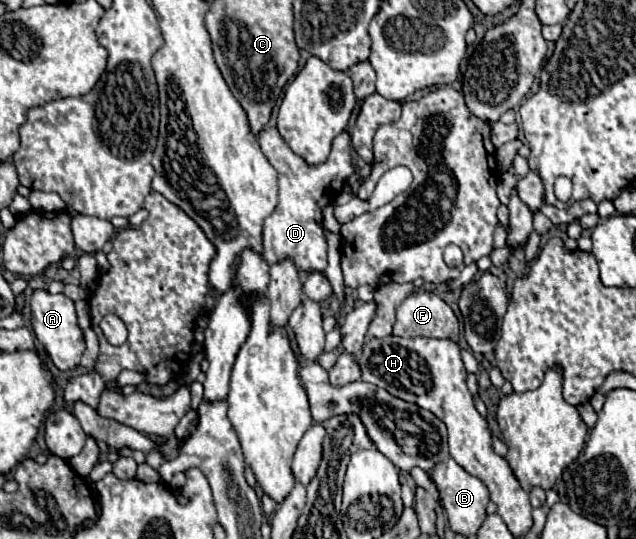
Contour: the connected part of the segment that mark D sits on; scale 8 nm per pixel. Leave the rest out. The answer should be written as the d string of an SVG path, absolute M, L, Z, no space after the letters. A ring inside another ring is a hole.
M264 128L258 136L260 148L278 170L278 206L264 220L264 258L268 264L282 262L290 258L298 272L324 272L326 270L326 238L322 230L322 208L330 204L344 188L350 174L354 174L350 160L350 134L340 132L334 142L326 162L310 166L304 158L292 152L286 140L276 128Z

